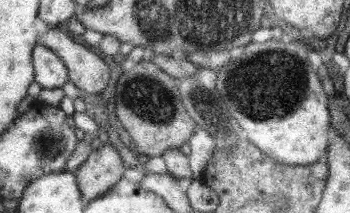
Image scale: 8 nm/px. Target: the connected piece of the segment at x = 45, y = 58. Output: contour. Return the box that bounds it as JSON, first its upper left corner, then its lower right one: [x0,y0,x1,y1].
[33,44,69,89]

